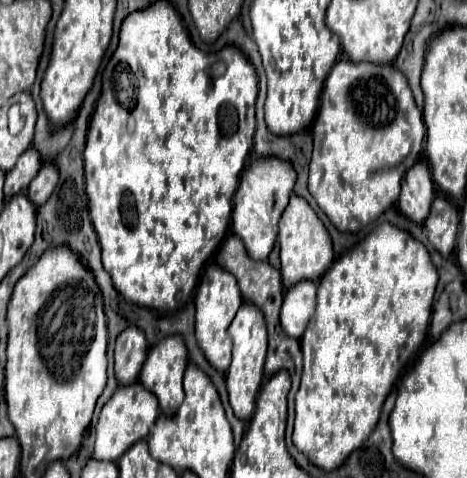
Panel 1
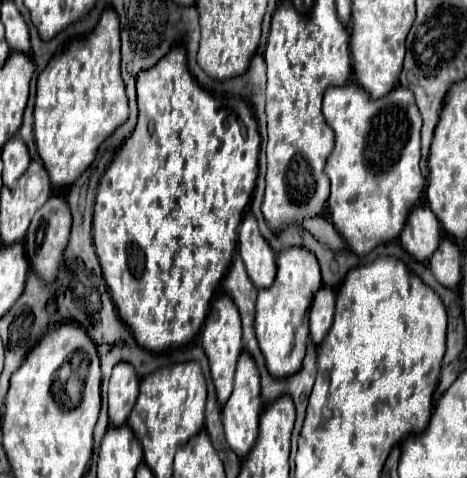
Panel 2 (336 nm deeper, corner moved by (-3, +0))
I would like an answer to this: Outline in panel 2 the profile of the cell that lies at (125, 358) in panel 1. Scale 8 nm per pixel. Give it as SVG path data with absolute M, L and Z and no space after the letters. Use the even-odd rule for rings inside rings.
M119 362L109 380L109 420L125 424L139 396L139 378L129 362Z

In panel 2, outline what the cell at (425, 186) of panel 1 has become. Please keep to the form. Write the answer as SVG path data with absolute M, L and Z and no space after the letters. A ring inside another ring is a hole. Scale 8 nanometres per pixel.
M427 202L417 204L401 232L401 244L403 248L419 262L427 262L437 248L437 242L441 240L441 224L437 222L437 216L431 212Z

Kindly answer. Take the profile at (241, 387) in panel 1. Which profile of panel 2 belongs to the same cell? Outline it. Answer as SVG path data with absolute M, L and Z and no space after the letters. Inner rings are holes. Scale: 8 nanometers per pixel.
M241 352L239 362L237 362L237 372L235 372L235 382L233 382L233 394L223 406L223 426L225 426L225 438L231 446L231 450L239 456L245 458L249 454L251 446L257 442L259 434L259 414L261 414L263 402L261 402L261 384L259 384L259 374L257 366L253 362L253 356L249 352Z

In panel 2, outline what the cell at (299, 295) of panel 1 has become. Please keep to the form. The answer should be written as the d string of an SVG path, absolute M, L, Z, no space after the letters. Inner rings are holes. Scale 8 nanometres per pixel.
M329 286L319 288L309 310L309 334L315 344L321 344L329 326L333 324L335 314L335 292Z

